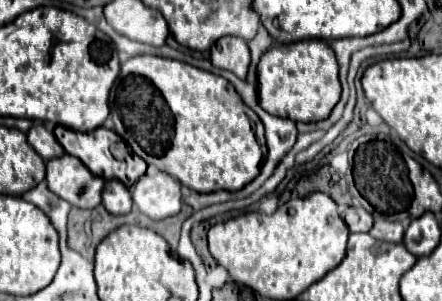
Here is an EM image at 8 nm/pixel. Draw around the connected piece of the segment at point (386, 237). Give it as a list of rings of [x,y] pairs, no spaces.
[[[378,219],[370,231],[372,237],[380,239],[380,241],[392,241],[392,243],[402,243],[404,239],[404,227],[396,221],[388,221],[388,219]]]

